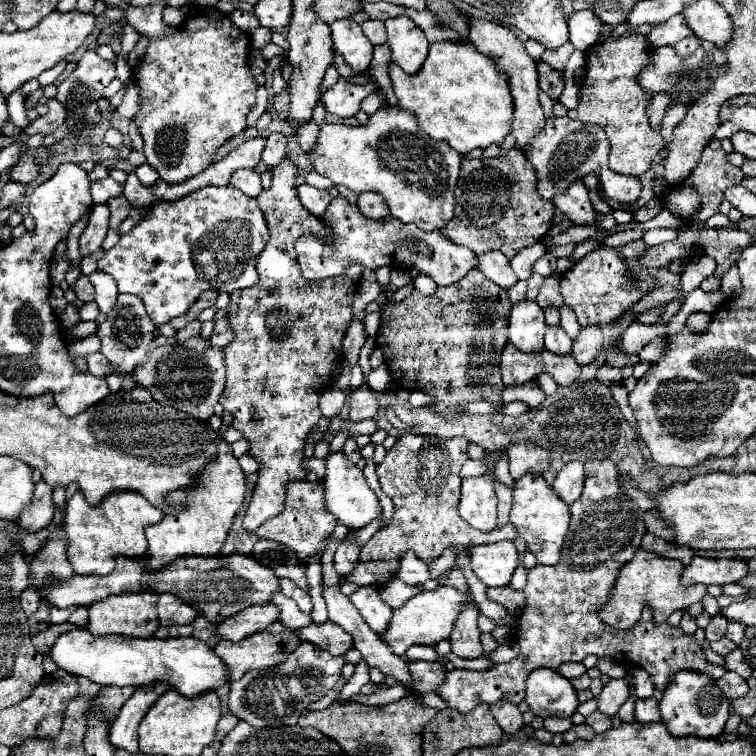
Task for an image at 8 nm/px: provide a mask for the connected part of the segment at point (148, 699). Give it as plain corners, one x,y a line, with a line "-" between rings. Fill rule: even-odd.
158,684
158,688
136,688
130,700
122,706
118,718
110,726
110,742
112,746
124,748
128,752
138,750
138,724
148,708
166,692
166,684

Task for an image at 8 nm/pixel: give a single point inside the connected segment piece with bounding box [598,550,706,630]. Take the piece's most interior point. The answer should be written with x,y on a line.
647,579

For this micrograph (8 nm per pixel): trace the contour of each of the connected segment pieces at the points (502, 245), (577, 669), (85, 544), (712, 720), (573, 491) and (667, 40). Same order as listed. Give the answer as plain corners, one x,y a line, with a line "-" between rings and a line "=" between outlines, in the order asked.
512,148
498,158
462,158
460,180
456,186
456,214
442,230
446,238
470,248
472,252
500,250
512,258
518,250
540,242
552,226
554,204
538,196
538,176
526,164
522,152
=
566,662
562,664
562,668
558,668
558,672
566,678
576,678
576,676
582,676
588,668
582,664
582,662
=
78,490
68,502
66,502
66,514
64,514
64,536
68,540
66,556
72,564
74,572
80,574
110,574
114,570
114,556
144,556
146,554
146,536
144,528
148,524
156,524
162,520
162,510
154,508
146,498
142,498
140,492
112,492
112,496
106,496
102,504
88,504
86,496
=
682,670
672,678
668,688
664,690
664,696
660,700
660,714
672,736
718,738
724,732
726,720
730,716
730,700
722,696
722,690
718,688
716,680
710,680
710,676
702,672
=
580,462
566,464
556,474
552,488
566,504
576,502
580,498
580,494
582,494
582,488
584,488
584,466
=
678,14
678,16
672,16
668,22
664,22
662,26
654,28
654,30
646,36
646,40
650,42
652,48
660,48
660,46
672,46
672,44
676,44
678,40
690,38
690,36
694,36
692,28
686,24
684,16

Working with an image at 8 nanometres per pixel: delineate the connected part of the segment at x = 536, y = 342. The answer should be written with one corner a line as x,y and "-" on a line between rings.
536,300
516,302
510,310
510,342
522,352
538,352
544,348
544,312

